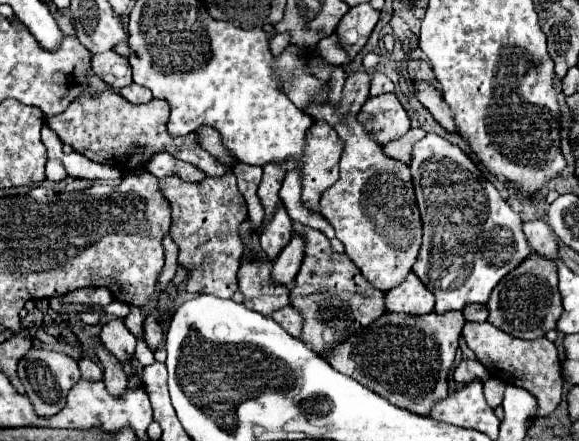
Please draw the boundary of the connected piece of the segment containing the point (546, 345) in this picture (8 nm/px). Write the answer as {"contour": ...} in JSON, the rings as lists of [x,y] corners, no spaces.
{"contour":[[[467,322],[463,328],[463,338],[467,346],[475,352],[477,360],[489,370],[491,376],[501,376],[507,380],[507,384],[527,388],[537,398],[539,416],[549,416],[559,406],[563,376],[561,376],[559,352],[553,342],[549,342],[547,338],[519,340],[519,338],[513,338],[511,334],[505,334],[493,328],[489,322],[483,322],[483,324]]]}

